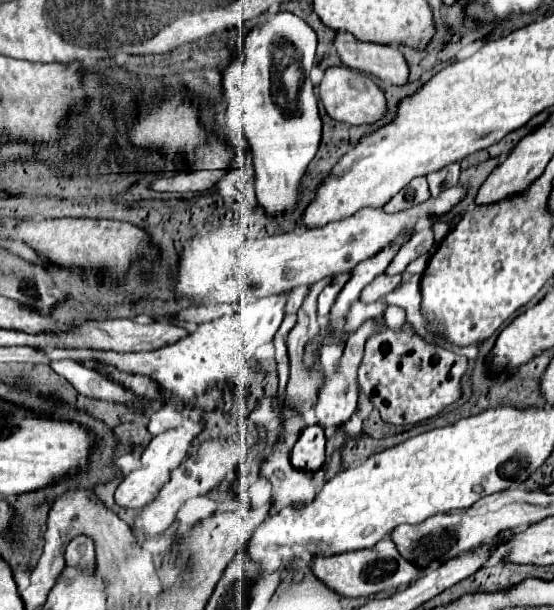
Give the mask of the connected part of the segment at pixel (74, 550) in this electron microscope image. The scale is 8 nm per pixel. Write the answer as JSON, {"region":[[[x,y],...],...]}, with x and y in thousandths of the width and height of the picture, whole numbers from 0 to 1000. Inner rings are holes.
{"region":[[[135,879],[117,898],[117,925],[143,928],[146,934],[171,934],[171,892],[161,879]]]}

